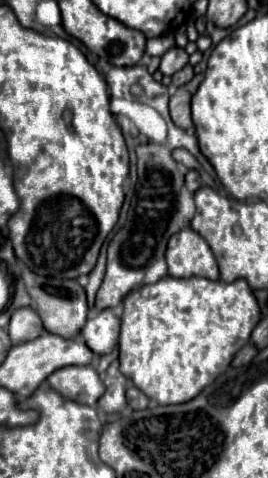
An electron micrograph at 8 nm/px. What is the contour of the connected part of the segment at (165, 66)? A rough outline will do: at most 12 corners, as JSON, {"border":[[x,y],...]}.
{"border":[[172,47],[162,55],[160,71],[174,75],[188,65],[188,53]]}

